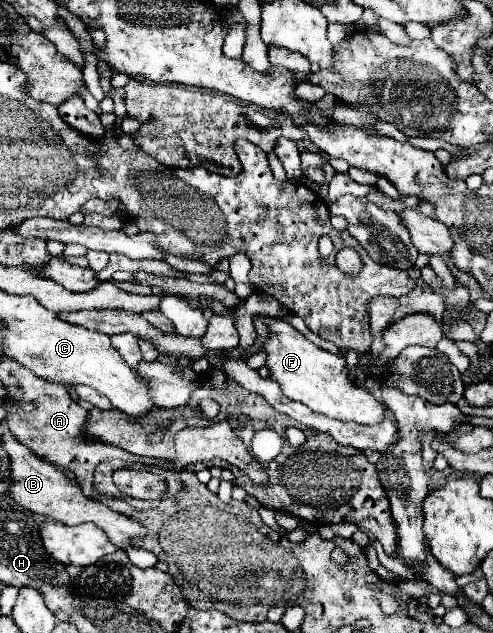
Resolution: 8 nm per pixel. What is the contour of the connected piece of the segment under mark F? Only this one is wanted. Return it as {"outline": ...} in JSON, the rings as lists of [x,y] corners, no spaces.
{"outline":[[[253,315],[253,319],[261,319],[269,331],[269,337],[259,347],[259,351],[267,355],[265,367],[269,369],[269,379],[279,383],[285,397],[299,401],[317,413],[341,421],[357,421],[363,425],[383,421],[385,415],[383,403],[379,403],[369,391],[355,387],[355,383],[347,379],[347,367],[341,355],[329,353],[313,345],[285,319],[275,319],[267,315]]]}

